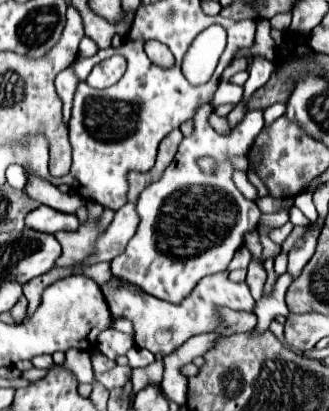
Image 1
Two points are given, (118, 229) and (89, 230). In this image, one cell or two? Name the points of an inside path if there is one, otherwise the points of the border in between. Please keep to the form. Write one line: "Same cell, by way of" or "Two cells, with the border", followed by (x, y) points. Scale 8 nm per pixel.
Two cells, with the border (81, 264), (87, 258), (91, 257), (91, 254), (93, 254), (93, 252), (95, 251), (95, 244), (97, 243), (97, 240), (105, 233), (105, 229)

